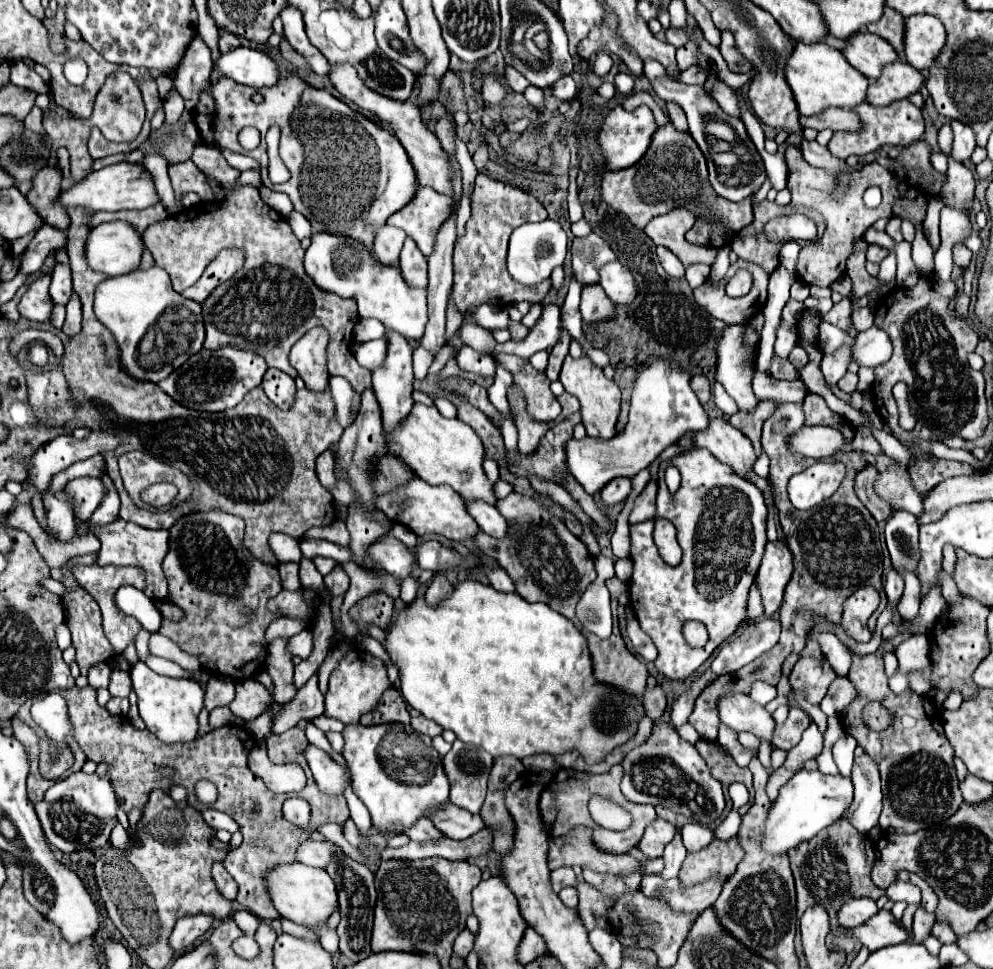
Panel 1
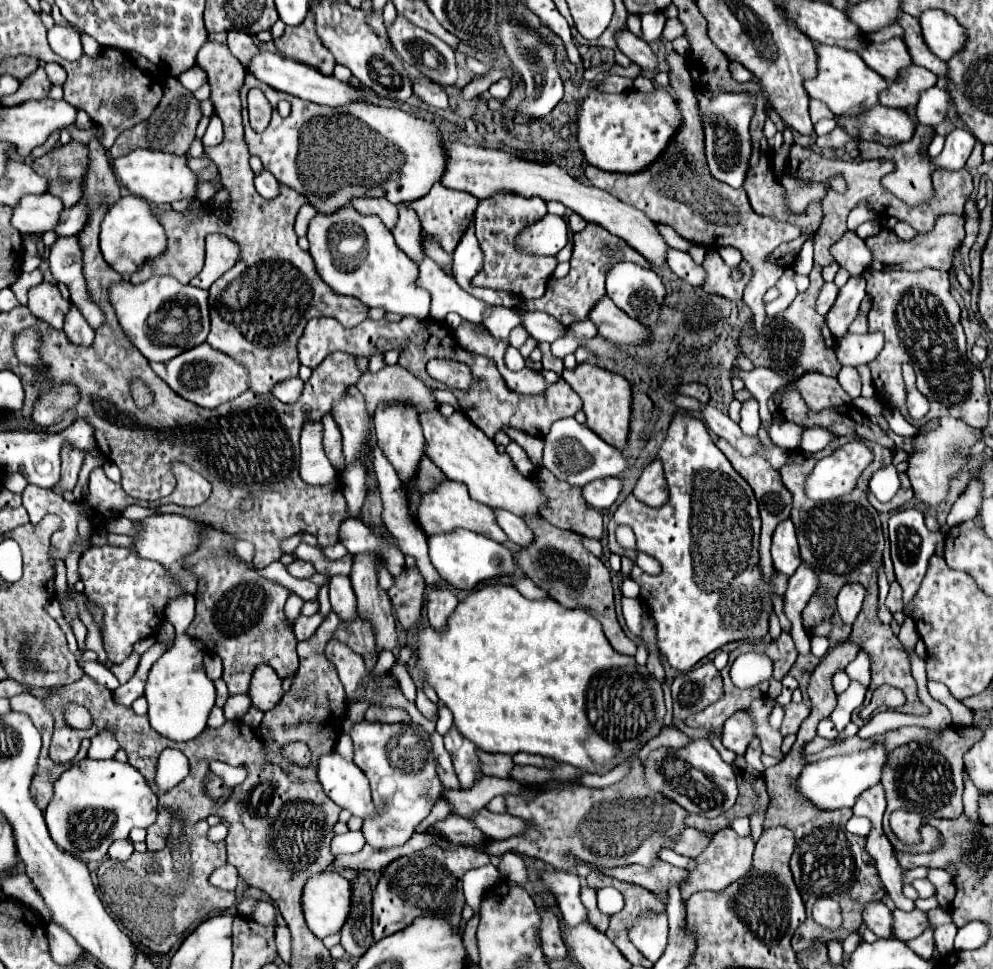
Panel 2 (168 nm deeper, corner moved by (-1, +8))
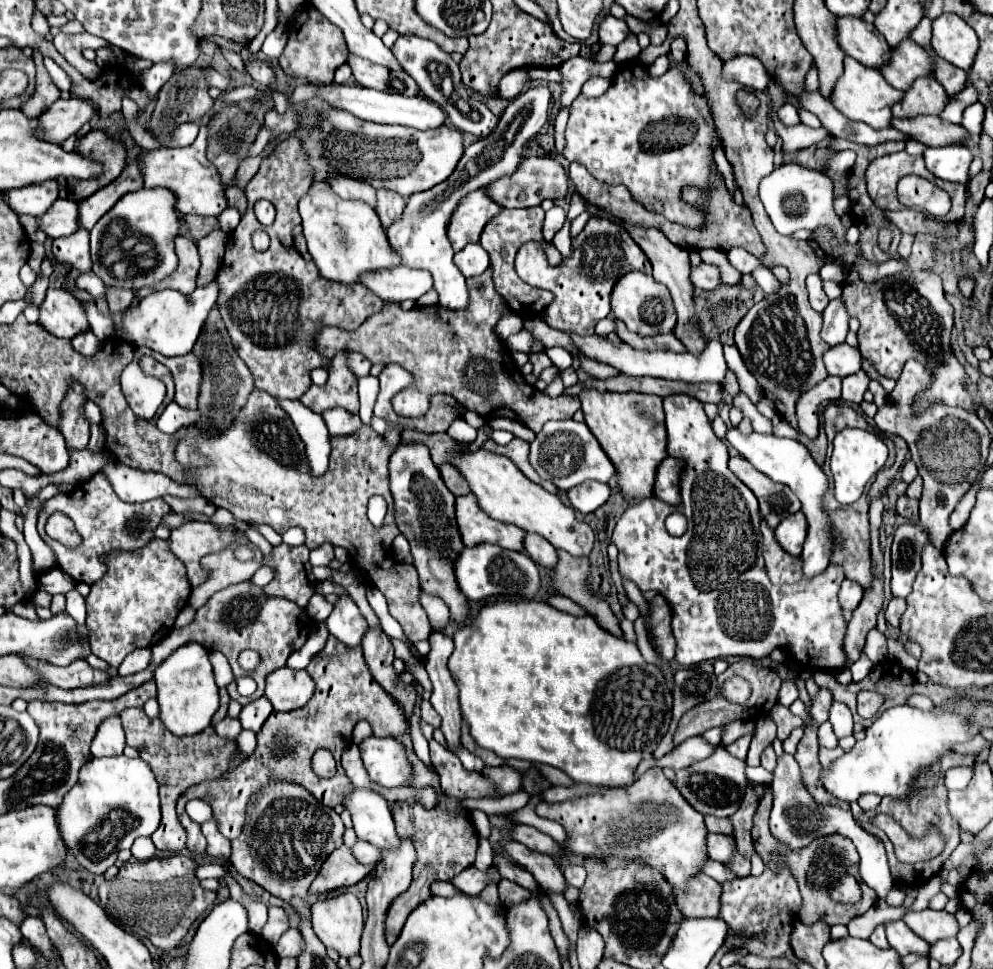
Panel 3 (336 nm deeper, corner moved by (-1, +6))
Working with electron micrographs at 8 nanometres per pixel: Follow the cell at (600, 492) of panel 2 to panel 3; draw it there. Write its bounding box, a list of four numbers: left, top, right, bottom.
[568,480,610,514]

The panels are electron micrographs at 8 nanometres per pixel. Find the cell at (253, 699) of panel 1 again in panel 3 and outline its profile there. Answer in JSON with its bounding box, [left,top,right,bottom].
[264,666,314,712]

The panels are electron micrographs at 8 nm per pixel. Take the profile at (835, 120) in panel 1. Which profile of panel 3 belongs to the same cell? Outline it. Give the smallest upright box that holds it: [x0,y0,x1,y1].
[892,116,966,146]

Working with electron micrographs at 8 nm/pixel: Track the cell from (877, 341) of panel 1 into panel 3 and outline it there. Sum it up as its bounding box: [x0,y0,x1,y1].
[824,342,862,378]

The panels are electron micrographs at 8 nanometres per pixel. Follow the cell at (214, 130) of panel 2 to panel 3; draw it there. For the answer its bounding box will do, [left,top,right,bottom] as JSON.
[138,124,226,216]

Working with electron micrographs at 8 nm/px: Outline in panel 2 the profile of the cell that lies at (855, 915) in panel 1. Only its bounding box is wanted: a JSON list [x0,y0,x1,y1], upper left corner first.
[864,902,894,938]

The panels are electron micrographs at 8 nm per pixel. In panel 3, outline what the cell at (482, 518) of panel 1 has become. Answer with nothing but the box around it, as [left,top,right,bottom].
[524,532,556,568]

